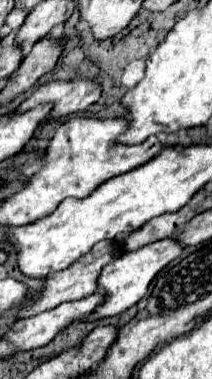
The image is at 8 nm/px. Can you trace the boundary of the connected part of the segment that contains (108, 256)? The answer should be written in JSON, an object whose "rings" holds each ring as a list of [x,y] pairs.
{"rings":[[[100,241],[98,245],[94,245],[94,249],[90,253],[86,253],[86,257],[80,257],[74,265],[70,265],[70,269],[50,275],[46,285],[44,285],[42,295],[30,307],[22,309],[18,313],[18,317],[30,317],[34,313],[42,313],[46,309],[52,309],[52,307],[60,305],[62,301],[74,301],[74,299],[82,299],[86,295],[96,293],[98,291],[98,275],[100,275],[100,271],[104,269],[104,265],[108,265],[114,259],[118,259],[122,253],[124,253],[124,249],[120,245],[116,245],[114,241]]]}

